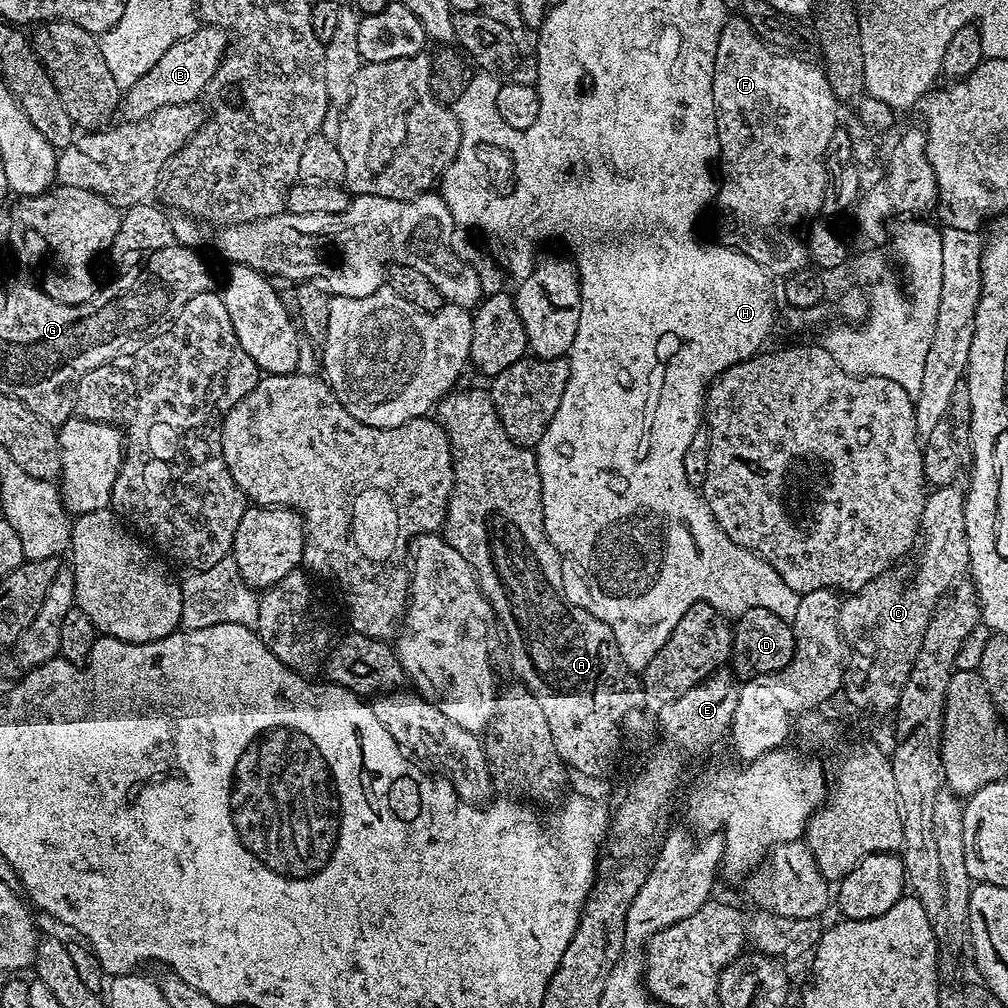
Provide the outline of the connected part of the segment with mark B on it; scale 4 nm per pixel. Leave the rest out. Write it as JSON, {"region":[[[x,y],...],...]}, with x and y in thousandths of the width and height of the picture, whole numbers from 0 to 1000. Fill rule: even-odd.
{"region":[[[197,25],[185,38],[169,46],[141,77],[137,77],[132,85],[122,90],[117,104],[118,116],[122,119],[136,120],[160,105],[195,100],[203,92],[207,80],[219,63],[219,58],[225,52],[227,43],[227,35],[218,25]]]}

